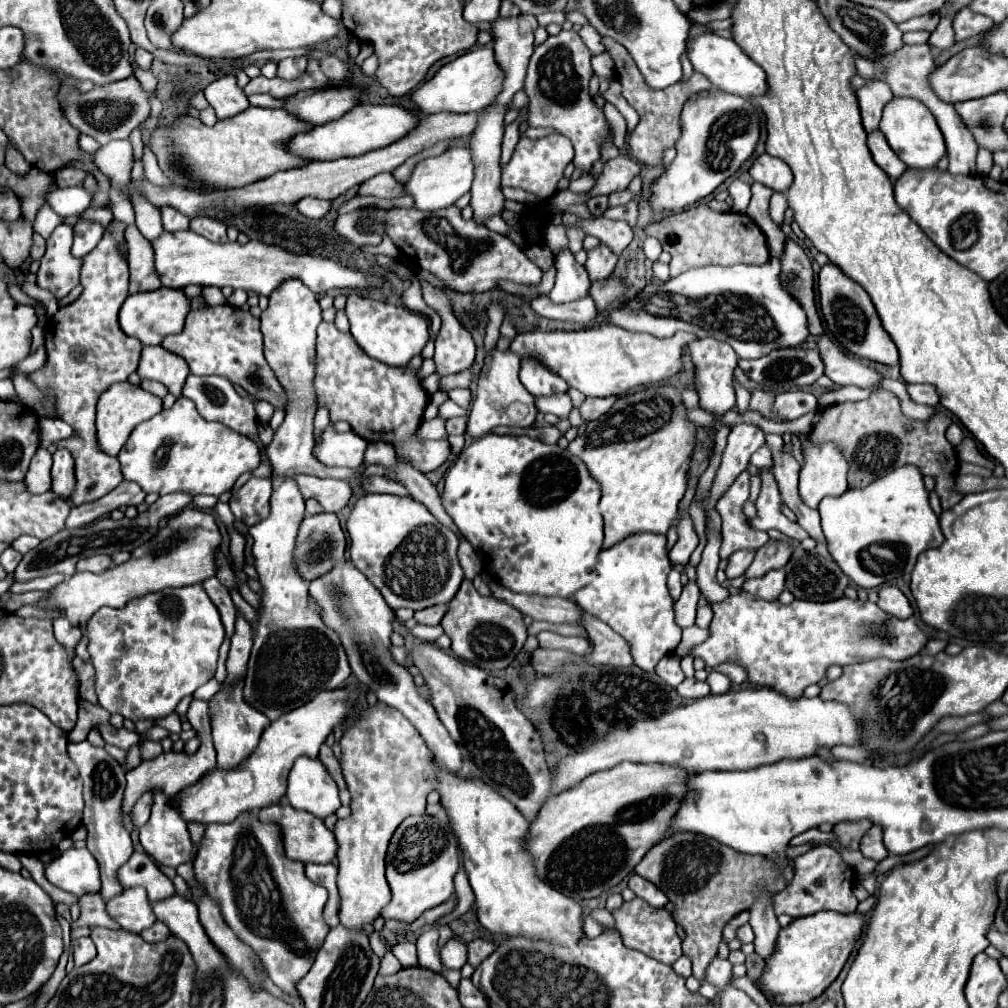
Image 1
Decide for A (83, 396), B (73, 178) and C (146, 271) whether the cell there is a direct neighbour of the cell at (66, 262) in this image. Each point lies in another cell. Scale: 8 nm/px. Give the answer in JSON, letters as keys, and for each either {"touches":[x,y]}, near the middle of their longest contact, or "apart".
{"A":{"touches":[79,271]},"B":"apart","C":"apart"}

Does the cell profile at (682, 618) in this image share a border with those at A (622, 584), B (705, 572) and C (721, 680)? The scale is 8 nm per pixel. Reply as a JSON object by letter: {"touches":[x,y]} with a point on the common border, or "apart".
{"A":{"touches":[674,617]},"B":{"touches":[698,587]},"C":"apart"}

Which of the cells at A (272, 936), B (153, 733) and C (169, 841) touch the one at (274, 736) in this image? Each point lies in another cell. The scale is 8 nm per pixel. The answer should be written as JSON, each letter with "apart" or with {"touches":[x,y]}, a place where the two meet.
{"A":{"touches":[233,819]},"B":"apart","C":{"touches":[178,811]}}

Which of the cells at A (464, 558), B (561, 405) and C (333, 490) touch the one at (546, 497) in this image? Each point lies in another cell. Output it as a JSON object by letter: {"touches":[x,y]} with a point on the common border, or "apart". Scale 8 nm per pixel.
{"A":{"touches":[474,551]},"B":"apart","C":"apart"}

